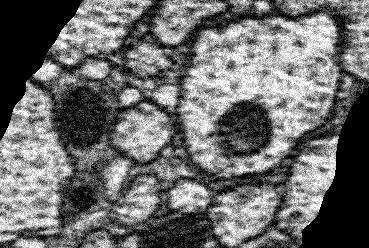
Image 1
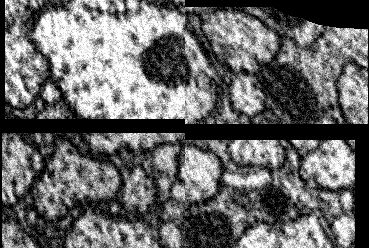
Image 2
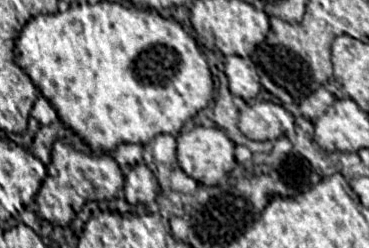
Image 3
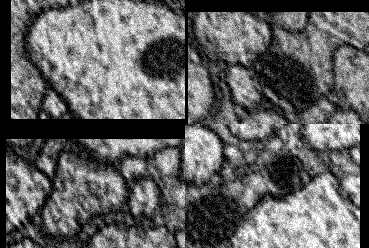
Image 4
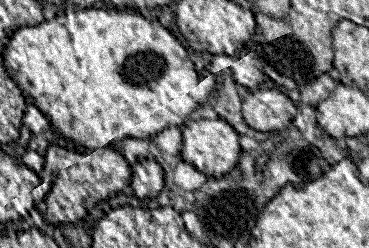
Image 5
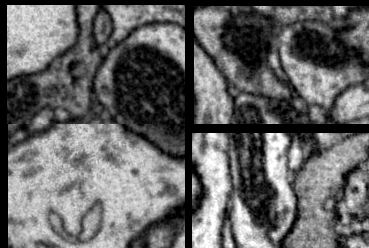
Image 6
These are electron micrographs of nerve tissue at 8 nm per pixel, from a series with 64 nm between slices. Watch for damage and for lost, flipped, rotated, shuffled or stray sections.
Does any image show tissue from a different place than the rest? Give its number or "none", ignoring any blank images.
6

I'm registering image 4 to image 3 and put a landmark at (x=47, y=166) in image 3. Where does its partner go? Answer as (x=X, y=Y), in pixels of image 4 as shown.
(x=53, y=181)

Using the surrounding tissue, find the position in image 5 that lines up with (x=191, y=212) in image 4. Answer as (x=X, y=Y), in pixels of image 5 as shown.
(x=212, y=206)

